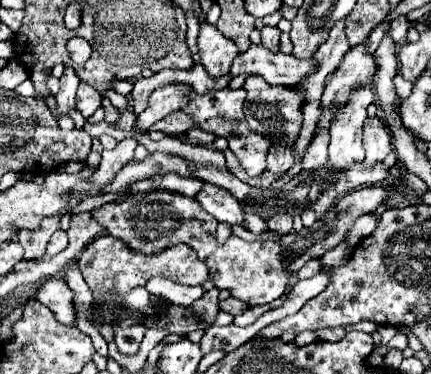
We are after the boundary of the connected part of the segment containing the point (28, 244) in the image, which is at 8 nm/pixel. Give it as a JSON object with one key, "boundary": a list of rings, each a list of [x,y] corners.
{"boundary":[[[54,216],[52,220],[44,220],[42,228],[36,232],[30,232],[30,230],[20,232],[18,238],[20,238],[20,244],[24,248],[24,260],[40,258],[46,252],[46,244],[48,244],[52,232],[56,232],[56,230],[60,230],[58,216]]]}

